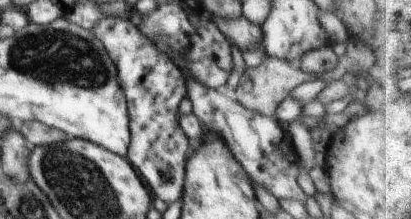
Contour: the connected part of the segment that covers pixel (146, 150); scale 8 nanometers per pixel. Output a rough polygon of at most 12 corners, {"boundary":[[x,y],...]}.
{"boundary":[[133,19],[93,35],[126,97],[127,159],[151,195],[181,197],[189,141],[181,67]]}

